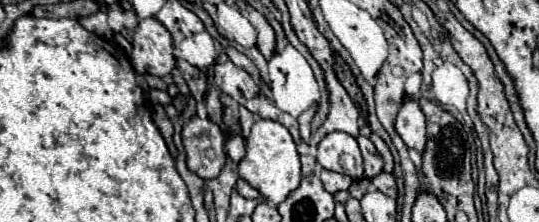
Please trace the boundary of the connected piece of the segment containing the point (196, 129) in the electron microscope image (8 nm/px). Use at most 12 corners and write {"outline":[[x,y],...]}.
{"outline":[[193,116],[183,126],[187,166],[217,178],[227,154],[221,128]]}

